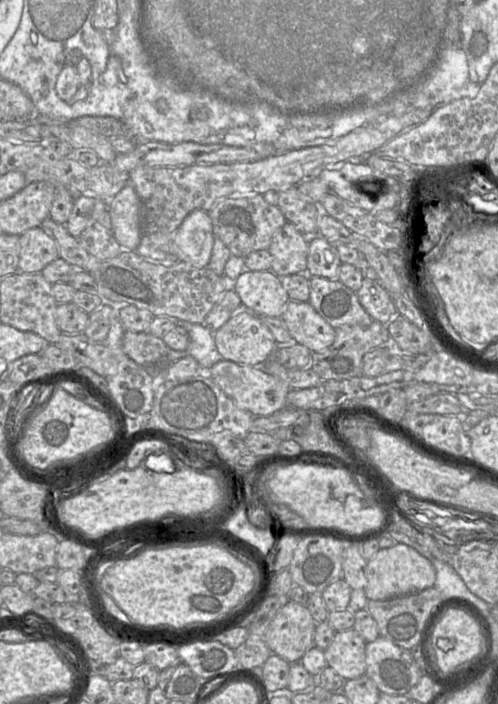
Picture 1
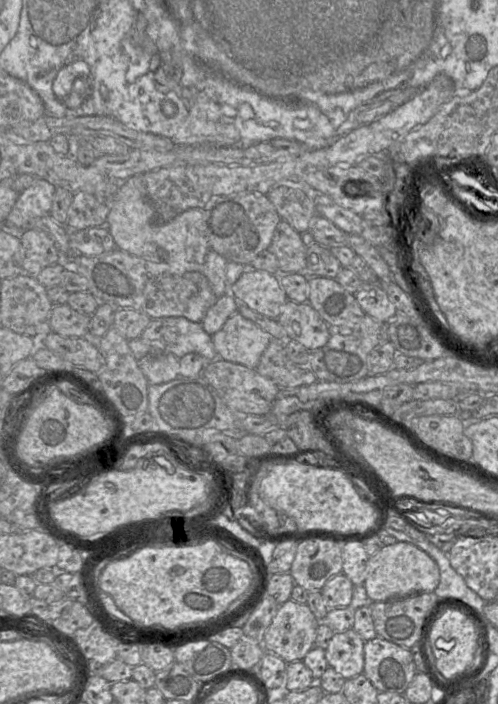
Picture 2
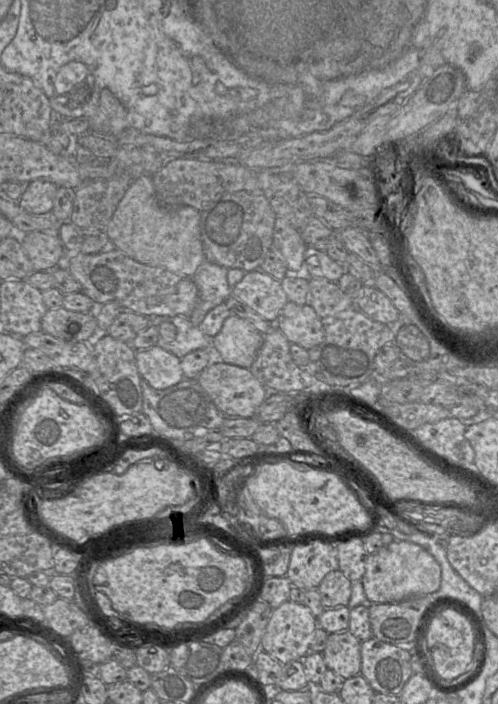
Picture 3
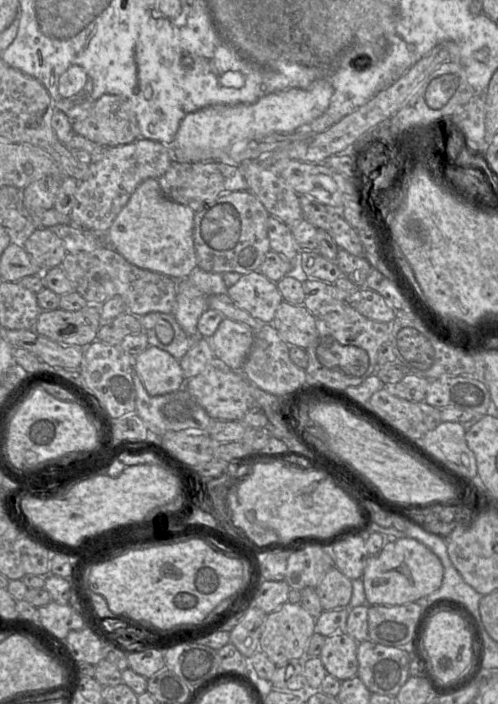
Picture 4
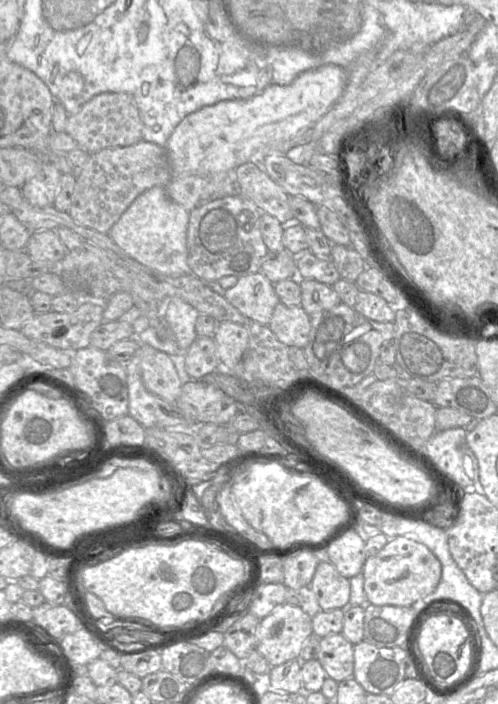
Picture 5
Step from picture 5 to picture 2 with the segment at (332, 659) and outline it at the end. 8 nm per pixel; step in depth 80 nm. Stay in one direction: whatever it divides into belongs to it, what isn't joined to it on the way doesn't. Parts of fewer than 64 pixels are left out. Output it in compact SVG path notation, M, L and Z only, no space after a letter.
M352 628L335 633L325 649L328 665L345 680L360 675L364 671L364 643Z

